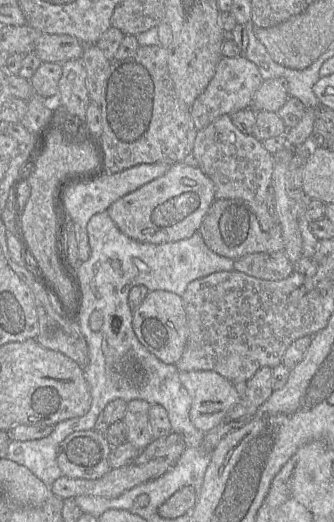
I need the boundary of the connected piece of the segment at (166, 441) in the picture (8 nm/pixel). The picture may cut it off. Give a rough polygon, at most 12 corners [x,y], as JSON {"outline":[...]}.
{"outline":[[171,432],[154,438],[128,465],[98,479],[62,475],[51,491],[117,498],[160,477],[186,444]]}

